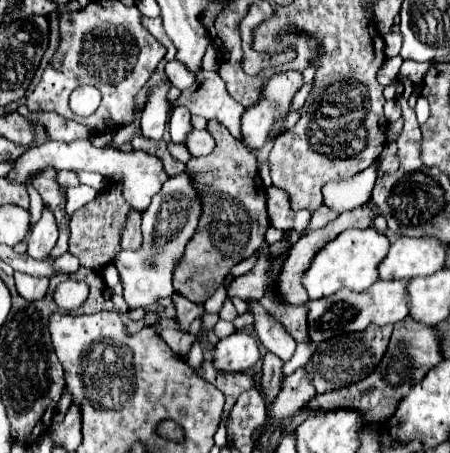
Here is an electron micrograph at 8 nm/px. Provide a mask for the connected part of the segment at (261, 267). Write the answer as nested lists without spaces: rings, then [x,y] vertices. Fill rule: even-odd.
[[[266,253],[260,255],[260,261],[254,265],[254,269],[246,275],[240,275],[236,277],[230,287],[228,287],[228,295],[230,297],[240,297],[244,301],[250,301],[250,299],[258,299],[264,295],[266,291],[266,283],[268,283],[268,277],[266,277],[266,271],[268,271],[270,263],[268,263],[268,257]]]

